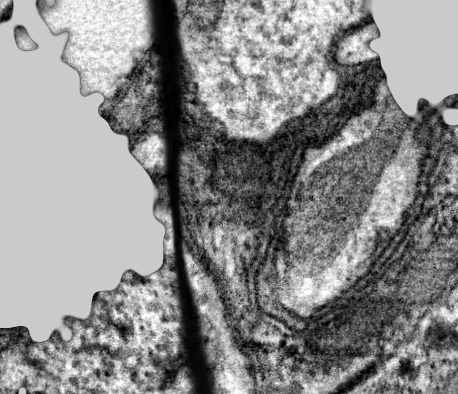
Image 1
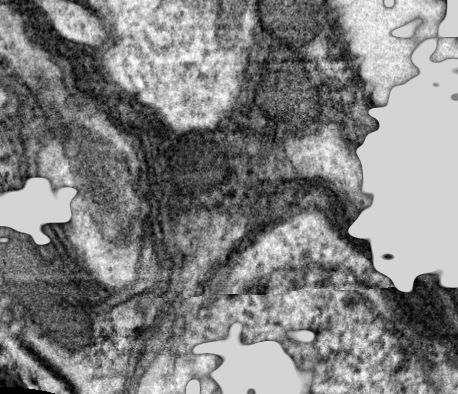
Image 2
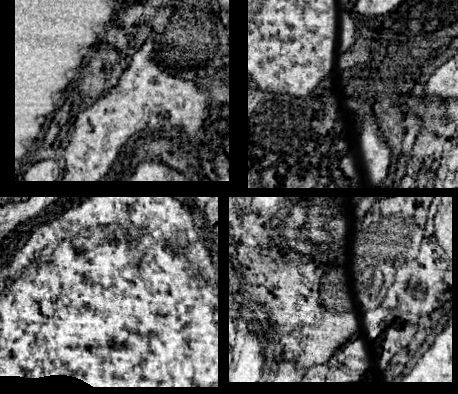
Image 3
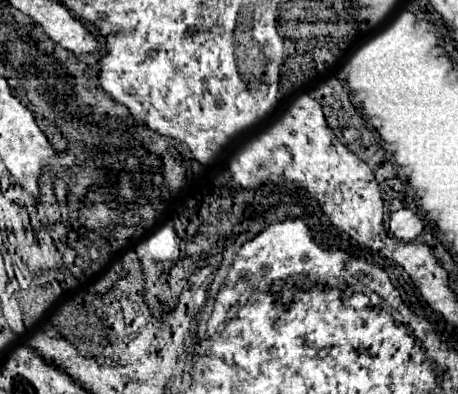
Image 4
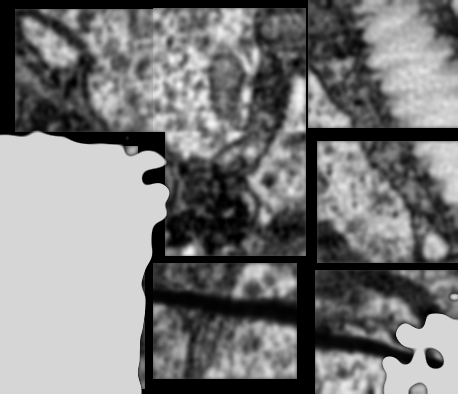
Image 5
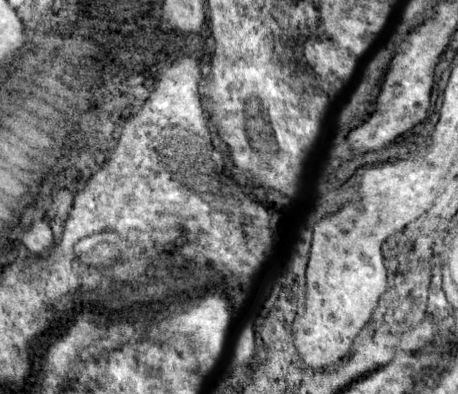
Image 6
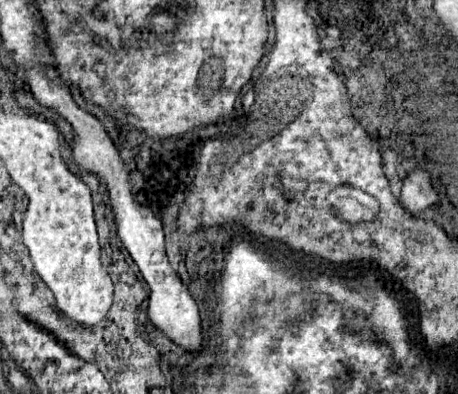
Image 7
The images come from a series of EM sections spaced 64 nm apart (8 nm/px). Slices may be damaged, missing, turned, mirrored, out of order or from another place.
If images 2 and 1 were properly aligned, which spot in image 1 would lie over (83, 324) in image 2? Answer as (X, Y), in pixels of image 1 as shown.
(315, 341)

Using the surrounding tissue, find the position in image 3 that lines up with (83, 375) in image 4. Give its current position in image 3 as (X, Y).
(345, 331)

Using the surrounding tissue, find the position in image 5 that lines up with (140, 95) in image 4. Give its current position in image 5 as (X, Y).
(128, 107)

